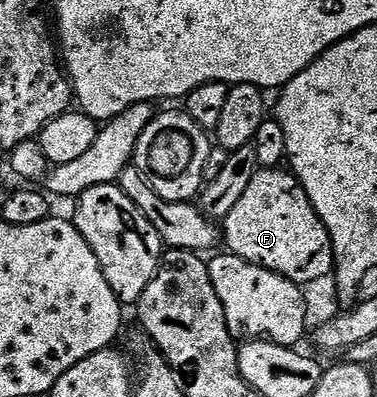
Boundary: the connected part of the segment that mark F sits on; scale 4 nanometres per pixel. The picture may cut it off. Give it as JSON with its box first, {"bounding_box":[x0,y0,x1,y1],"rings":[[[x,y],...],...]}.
{"bounding_box":[222,168,333,284],"rings":[[[284,168],[274,170],[257,169],[254,180],[246,187],[246,193],[234,204],[230,216],[222,220],[222,242],[237,258],[246,260],[255,266],[266,268],[275,274],[281,274],[283,278],[289,278],[291,282],[305,284],[304,282],[316,282],[333,273],[332,241],[328,235],[328,229],[322,224],[322,220],[314,212],[306,192],[300,187],[300,181],[295,174]]]}

